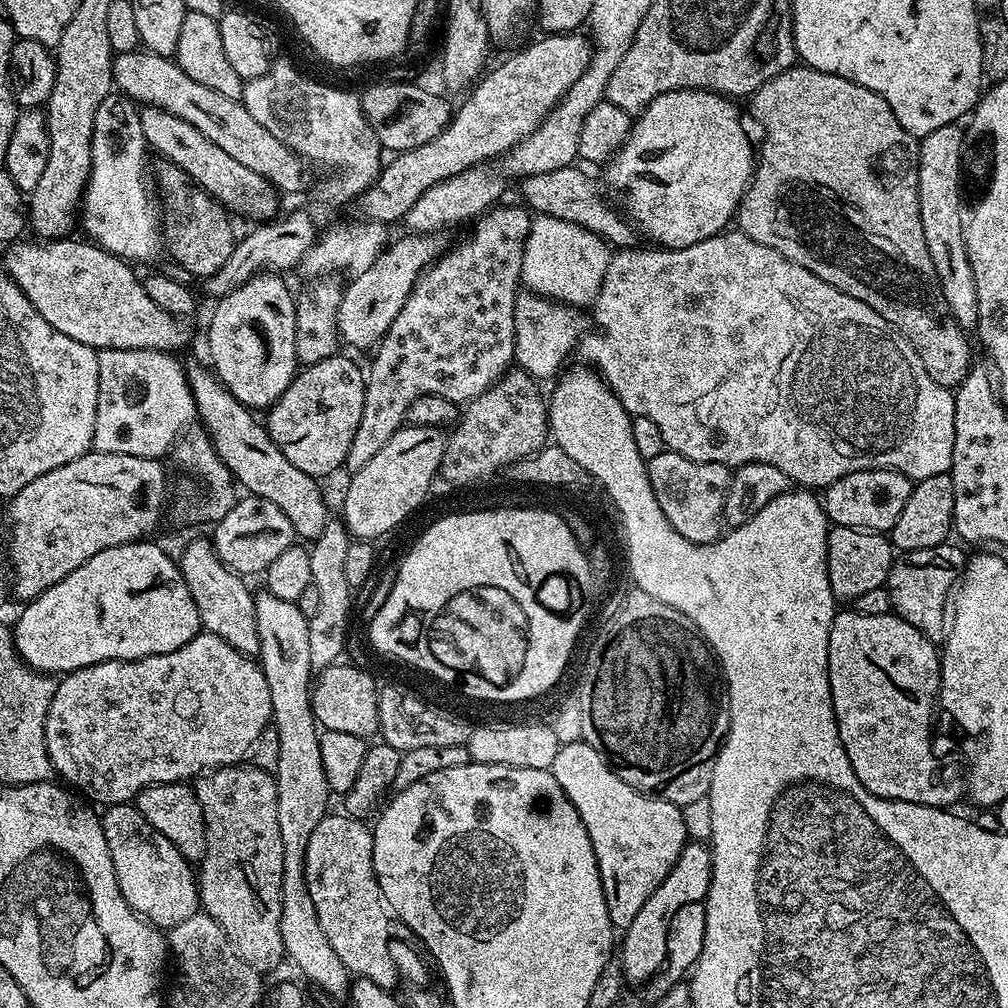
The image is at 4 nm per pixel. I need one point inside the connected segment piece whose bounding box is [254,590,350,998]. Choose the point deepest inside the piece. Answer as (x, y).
(283, 636)

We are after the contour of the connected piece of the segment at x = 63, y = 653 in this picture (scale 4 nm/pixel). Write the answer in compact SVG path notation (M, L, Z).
M152 542L119 544L110 550L102 550L98 554L94 554L94 558L90 558L90 562L82 562L82 566L78 566L78 570L66 574L66 578L62 578L62 582L50 586L50 590L42 593L37 600L27 601L21 607L24 609L21 610L20 617L17 618L16 624L14 623L12 628L12 643L15 644L16 653L20 655L21 660L36 672L67 674L82 670L91 664L101 664L107 660L141 660L154 654L170 654L174 650L178 650L178 646L186 646L186 642L190 642L190 638L198 635L202 631L198 618L198 606L194 606L194 598L190 598L190 590L182 578L179 563L173 557L171 560L158 545L148 543Z

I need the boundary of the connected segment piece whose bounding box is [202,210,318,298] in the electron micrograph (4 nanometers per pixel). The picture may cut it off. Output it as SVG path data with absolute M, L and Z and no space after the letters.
M300 210L282 218L276 218L257 225L250 234L242 236L227 259L226 266L214 270L214 274L203 277L204 292L211 298L219 298L230 294L238 286L242 286L251 276L264 272L288 274L311 251L318 239L318 229L308 212Z

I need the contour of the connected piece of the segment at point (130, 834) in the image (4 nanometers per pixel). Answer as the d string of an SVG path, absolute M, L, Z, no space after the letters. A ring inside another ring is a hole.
M135 803L107 805L102 812L102 823L106 846L110 850L110 862L114 862L114 874L118 878L118 890L122 890L122 898L126 898L126 902L141 918L155 928L167 930L178 926L178 922L186 922L186 918L201 911L198 876L193 865L178 850L178 846L166 838L166 834L158 834L158 830L154 830L154 826L142 818Z

